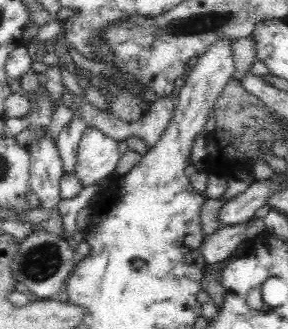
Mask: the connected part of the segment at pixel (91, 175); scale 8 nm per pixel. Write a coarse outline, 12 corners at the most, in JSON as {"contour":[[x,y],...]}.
{"contour":[[88,127],[75,152],[81,188],[99,183],[121,157],[119,142]]}

